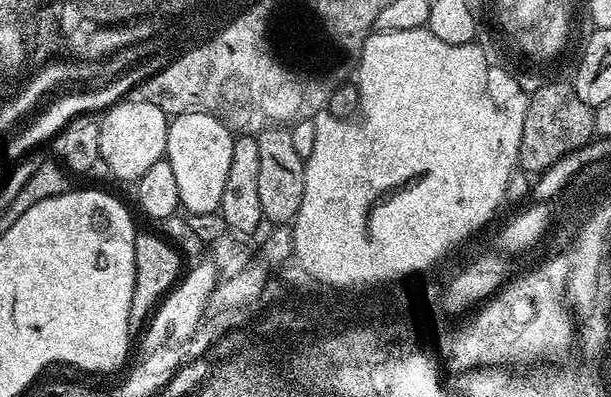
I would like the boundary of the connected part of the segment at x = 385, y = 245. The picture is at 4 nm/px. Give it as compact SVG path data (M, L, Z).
M430 29L392 30L391 32L371 32L361 41L356 80L358 80L357 107L361 111L358 120L334 118L329 111L319 112L313 117L316 126L316 142L313 144L314 157L310 160L306 178L306 197L302 204L302 213L296 214L292 221L294 234L294 253L302 269L321 277L322 286L331 286L344 290L347 284L374 282L385 286L391 276L399 276L413 268L423 269L439 255L449 244L466 237L467 233L490 214L490 209L498 202L502 186L510 165L514 163L515 149L518 147L518 135L521 132L522 115L525 112L527 89L517 84L517 79L499 71L489 70L488 58L483 49L472 44L449 44L440 42Z

